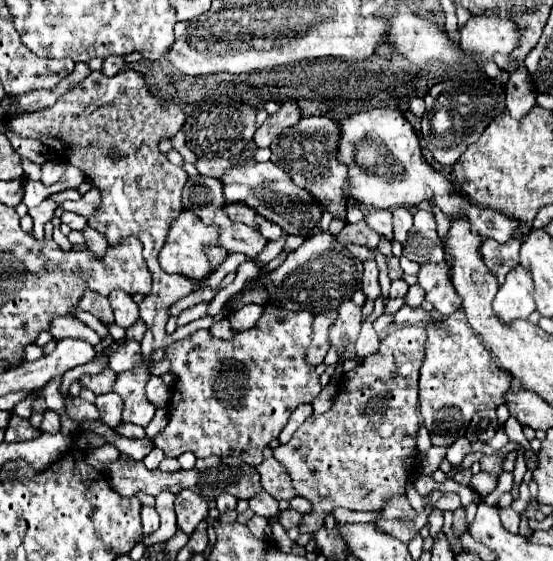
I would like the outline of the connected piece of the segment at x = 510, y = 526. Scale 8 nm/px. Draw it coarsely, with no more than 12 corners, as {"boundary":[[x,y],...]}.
{"boundary":[[501,509],[501,521],[509,533],[519,533],[519,515]]}

